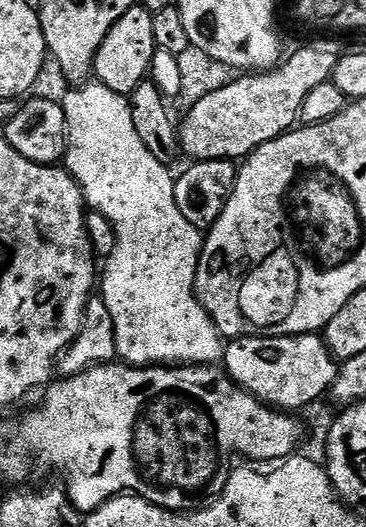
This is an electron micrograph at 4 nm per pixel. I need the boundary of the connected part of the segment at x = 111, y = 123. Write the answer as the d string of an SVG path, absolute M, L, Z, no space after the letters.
M88 80L69 89L61 103L67 121L67 153L65 155L65 169L74 178L75 183L81 188L83 201L92 211L107 218L109 224L115 229L115 251L106 259L107 275L101 278L101 297L106 300L109 314L113 316L115 329L115 353L118 361L128 366L213 366L223 361L225 339L217 324L209 316L209 312L199 302L199 295L195 292L195 277L199 271L199 257L203 255L204 235L185 216L181 216L181 208L177 208L175 199L175 178L165 163L157 160L149 152L141 137L133 126L133 112L130 101L124 95L113 92L113 88L105 88L98 80Z

